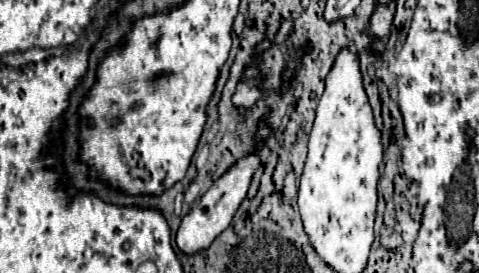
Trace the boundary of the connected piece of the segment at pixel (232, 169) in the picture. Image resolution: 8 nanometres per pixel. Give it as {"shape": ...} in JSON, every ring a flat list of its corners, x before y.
{"shape":[[258,153,240,157,212,183,212,187,202,195,202,199,192,205,192,209,184,215,182,225,176,233,176,243,184,253,198,253,198,249,208,247,232,223,232,217,234,217,236,209,240,207,240,203,244,201,250,181,252,181,254,173,258,171,258,167,260,167]]}

